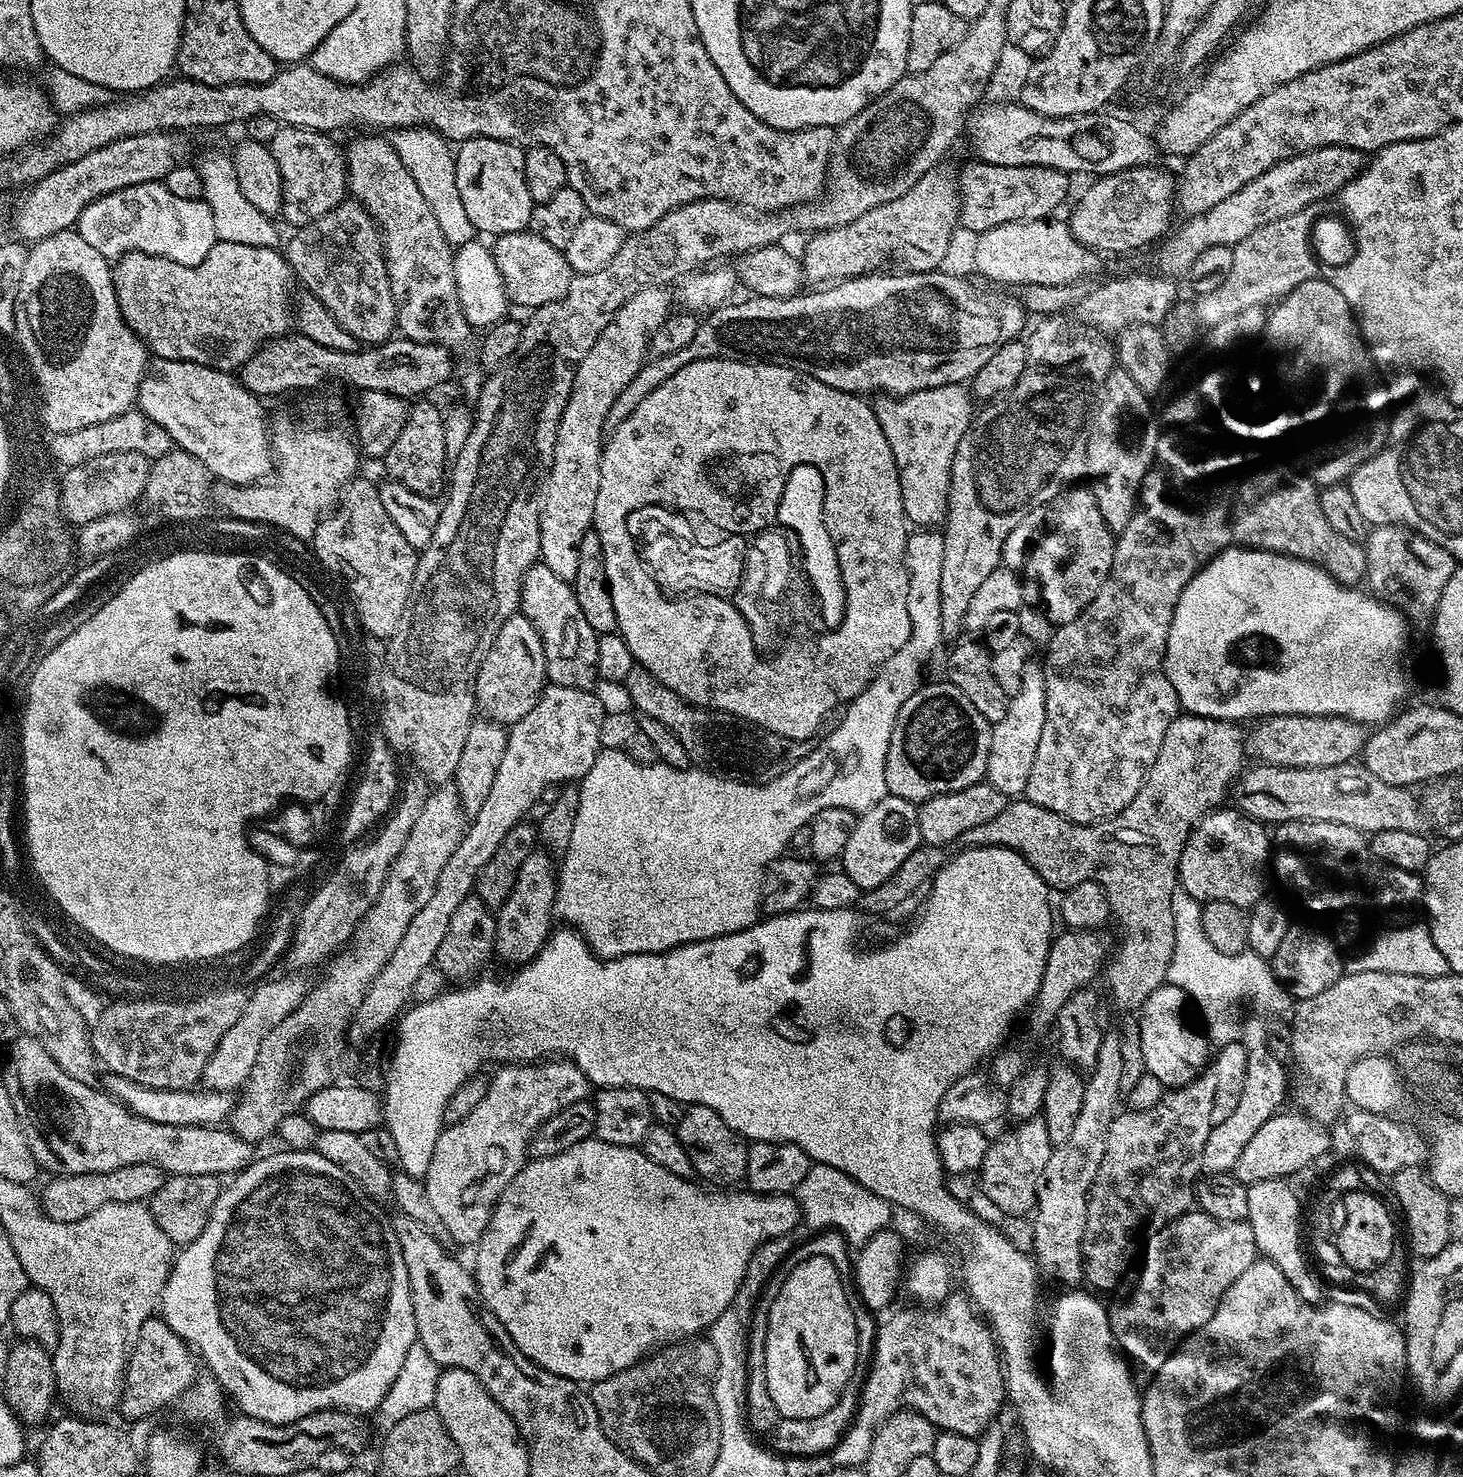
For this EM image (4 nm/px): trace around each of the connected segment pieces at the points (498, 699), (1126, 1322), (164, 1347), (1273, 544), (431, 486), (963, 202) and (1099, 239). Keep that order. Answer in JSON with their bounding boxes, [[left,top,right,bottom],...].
[[474,614,548,726],[1107,1210,1257,1374],[118,1314,198,1420],[1232,468,1368,586],[382,398,450,497],[958,164,1069,234],[1066,167,1178,254]]

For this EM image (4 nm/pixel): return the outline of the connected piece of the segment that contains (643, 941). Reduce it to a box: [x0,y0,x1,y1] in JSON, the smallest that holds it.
[552,530,944,960]

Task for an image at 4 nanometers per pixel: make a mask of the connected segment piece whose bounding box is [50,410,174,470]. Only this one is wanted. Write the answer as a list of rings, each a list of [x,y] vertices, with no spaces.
[[[129,410],[106,422],[94,422],[94,426],[82,426],[82,430],[58,432],[51,439],[51,459],[57,465],[60,463],[64,470],[90,462],[90,458],[102,458],[102,454],[142,454],[151,462],[174,448],[170,434],[166,434],[166,430],[162,430],[154,418],[146,418],[146,414],[139,410]]]

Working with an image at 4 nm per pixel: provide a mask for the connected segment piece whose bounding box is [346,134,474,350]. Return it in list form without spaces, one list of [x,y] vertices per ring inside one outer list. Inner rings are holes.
[[[370,134],[374,136],[360,136],[357,140],[352,140],[346,146],[346,159],[348,161],[348,192],[351,199],[356,200],[363,206],[365,210],[372,216],[372,221],[376,223],[376,227],[380,229],[380,234],[384,242],[384,261],[386,262],[386,270],[390,278],[390,294],[394,294],[394,306],[396,307],[396,327],[399,335],[406,340],[413,340],[415,343],[440,344],[449,350],[457,350],[468,339],[474,335],[474,329],[468,323],[468,316],[462,310],[462,302],[458,302],[458,282],[456,281],[456,258],[454,255],[453,245],[448,243],[448,239],[442,234],[442,229],[438,227],[438,221],[434,219],[434,213],[430,210],[426,198],[422,198],[422,190],[418,190],[418,182],[414,182],[414,178],[410,174],[410,170],[406,170],[406,166],[402,166],[402,160],[398,158],[398,154],[392,146],[391,139],[382,137],[380,134]]]

